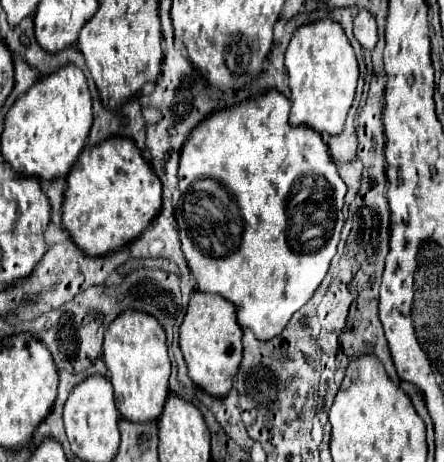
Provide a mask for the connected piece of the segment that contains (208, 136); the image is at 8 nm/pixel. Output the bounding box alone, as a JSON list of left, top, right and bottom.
[175,89,345,341]

